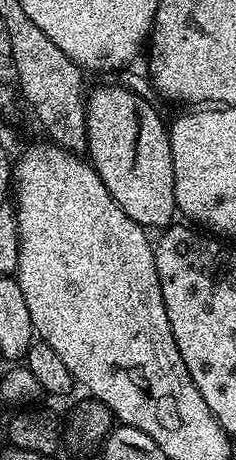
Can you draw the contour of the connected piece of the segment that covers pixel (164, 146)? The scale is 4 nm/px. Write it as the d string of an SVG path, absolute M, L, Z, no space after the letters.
M125 86L90 89L85 104L87 158L103 180L107 192L141 226L164 228L178 217L175 168L167 122L145 98Z

